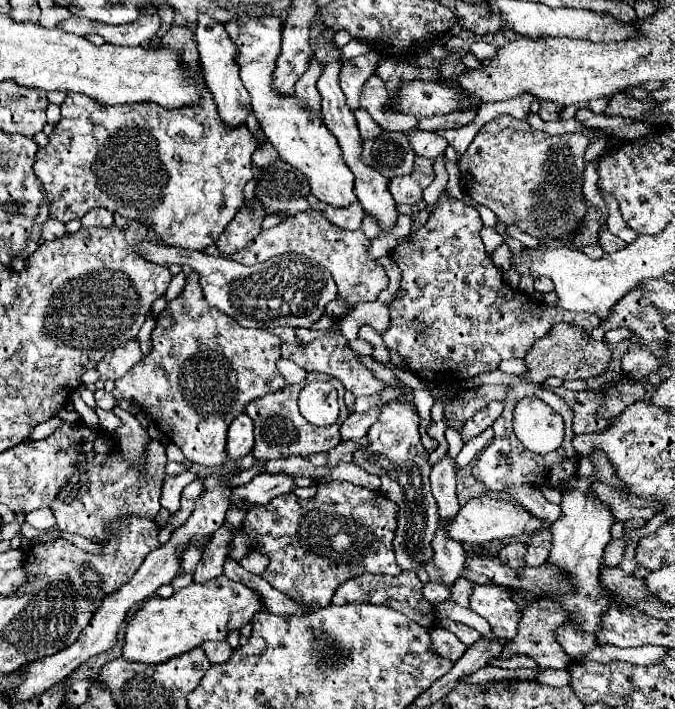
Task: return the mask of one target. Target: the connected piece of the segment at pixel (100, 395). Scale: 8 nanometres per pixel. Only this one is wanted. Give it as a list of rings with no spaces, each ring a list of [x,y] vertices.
[[[98,389],[98,391],[94,393],[94,397],[96,397],[96,405],[102,407],[104,411],[112,411],[112,407],[116,405],[114,395],[108,393],[108,391],[104,391],[104,389]]]

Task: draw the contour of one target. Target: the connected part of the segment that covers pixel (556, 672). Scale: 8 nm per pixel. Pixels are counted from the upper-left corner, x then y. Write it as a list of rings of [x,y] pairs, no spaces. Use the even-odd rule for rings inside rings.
[[[544,669],[536,679],[546,685],[568,685],[570,675],[566,669]]]

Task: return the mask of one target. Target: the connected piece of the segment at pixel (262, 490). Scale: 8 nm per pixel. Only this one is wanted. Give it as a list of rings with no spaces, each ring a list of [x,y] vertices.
[[[280,473],[258,475],[250,483],[236,487],[232,501],[236,505],[240,505],[240,503],[248,503],[248,505],[260,503],[260,505],[266,505],[276,495],[290,493],[294,487],[296,485],[294,485],[294,477],[292,475],[280,475]]]

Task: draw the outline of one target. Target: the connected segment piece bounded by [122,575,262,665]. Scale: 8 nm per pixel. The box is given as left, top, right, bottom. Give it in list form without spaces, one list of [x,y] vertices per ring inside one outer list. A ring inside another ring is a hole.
[[[224,575],[210,579],[204,585],[192,583],[190,587],[176,591],[170,599],[154,595],[146,599],[128,621],[124,631],[122,657],[148,665],[166,663],[168,659],[188,653],[206,641],[226,639],[230,629],[240,629],[258,611],[262,611],[260,597],[252,589],[244,587],[242,583],[234,583]]]

